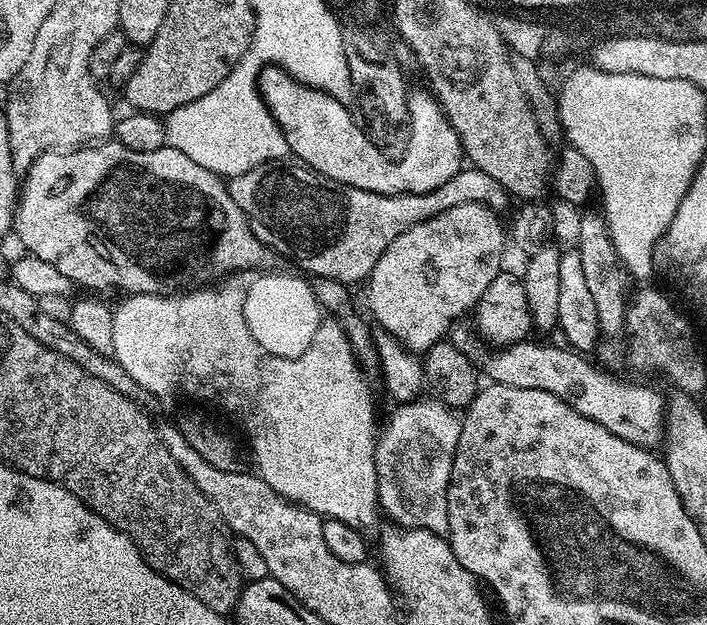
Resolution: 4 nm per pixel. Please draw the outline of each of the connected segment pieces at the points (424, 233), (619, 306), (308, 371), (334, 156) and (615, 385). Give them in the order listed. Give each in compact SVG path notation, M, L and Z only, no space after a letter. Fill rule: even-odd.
M466 202L460 206L450 206L450 210L442 210L442 214L434 214L434 218L426 218L426 222L418 222L414 226L410 226L410 230L398 234L398 238L394 238L394 242L390 242L390 246L386 246L382 258L378 258L374 270L368 275L366 281L366 287L368 287L368 308L372 311L373 318L380 323L379 327L392 335L402 347L413 354L423 354L427 352L430 346L434 346L439 340L445 339L449 335L449 329L452 328L454 322L459 321L463 317L460 315L463 312L471 313L482 298L482 294L486 294L486 286L490 286L490 282L494 282L494 278L501 275L500 255L504 252L506 228L500 225L500 219L501 217L497 213L487 208L484 204Z
M599 211L584 212L580 216L580 225L576 228L575 251L582 258L582 274L586 277L586 286L590 290L590 298L594 298L595 309L598 310L601 337L606 341L616 340L625 335L624 319L628 313L629 293L624 293L626 269L620 263L620 255L608 232L608 221Z
M225 278L211 286L196 286L191 290L181 291L179 294L161 294L159 296L137 296L135 294L124 298L120 305L115 305L112 313L113 318L113 350L111 355L153 397L160 396L193 396L196 400L206 400L209 405L214 406L217 400L232 400L232 404L223 410L229 417L236 416L238 423L244 427L248 435L248 444L252 447L252 456L256 459L255 471L269 484L280 496L294 504L300 504L309 508L320 517L329 520L341 520L350 526L361 530L375 529L376 512L378 514L378 501L376 492L375 474L375 448L378 437L378 424L376 416L372 413L372 396L368 393L368 384L364 381L365 373L362 371L360 361L356 359L356 352L350 346L348 336L344 332L343 323L325 319L320 327L312 334L312 340L308 349L292 356L271 356L265 345L259 344L250 334L244 317L244 293L246 291L245 281L240 278Z
M275 66L265 68L258 83L260 95L286 138L289 153L295 156L296 152L295 159L299 163L329 176L331 180L387 196L426 194L442 186L442 182L450 182L450 178L461 170L460 138L431 91L409 91L410 123L406 129L406 143L398 158L389 158L368 139L368 133L354 116L352 121L351 114L344 109L345 101L335 100L309 84L301 84L284 69Z
M534 340L520 341L495 349L486 360L488 380L493 383L508 386L520 386L522 389L546 390L560 400L566 402L572 409L577 410L583 417L596 421L610 430L616 437L622 438L639 448L655 449L656 443L663 441L666 436L666 400L652 388L644 384L632 384L614 378L612 375L596 368L583 353L563 346L548 346L538 344Z

